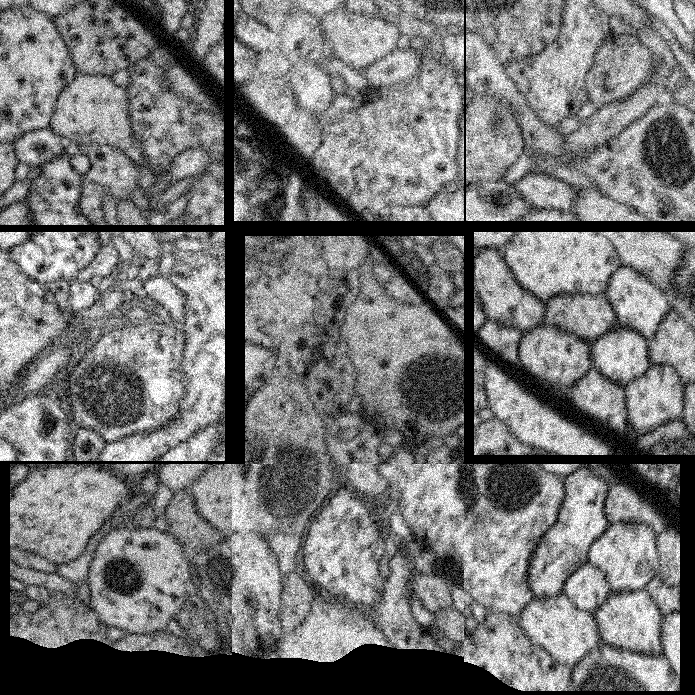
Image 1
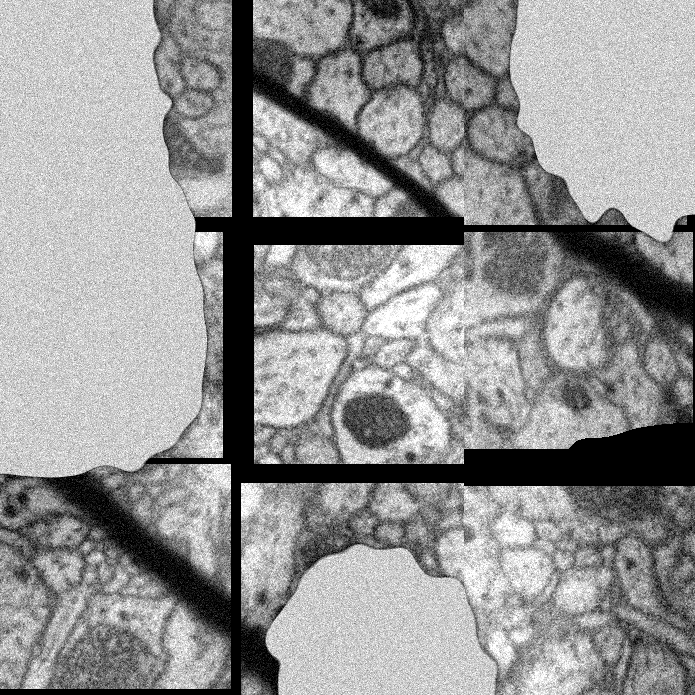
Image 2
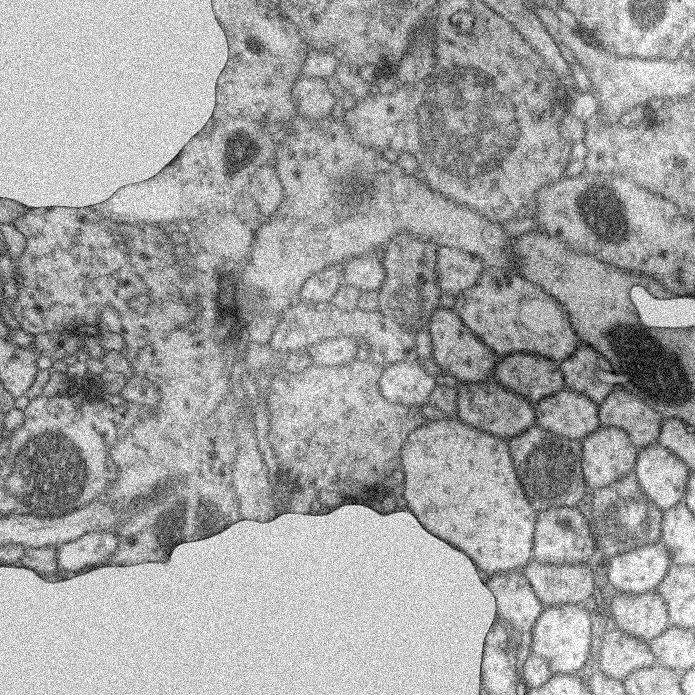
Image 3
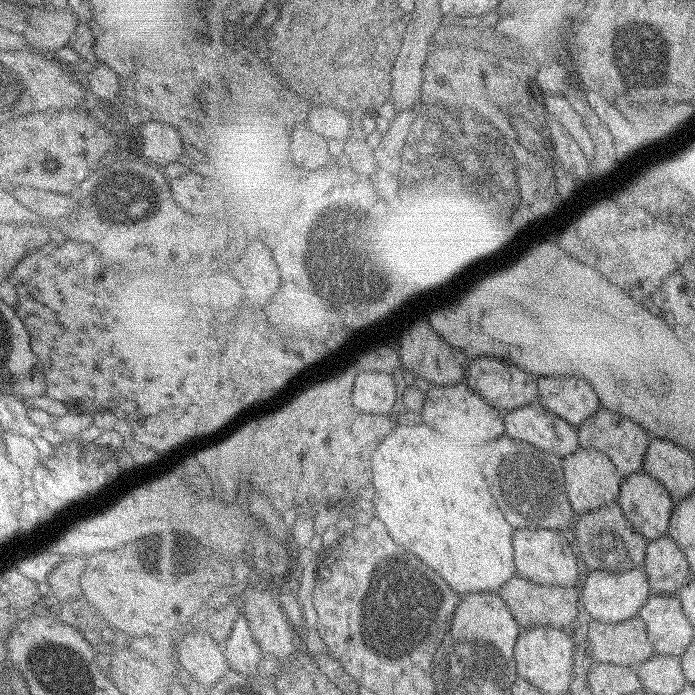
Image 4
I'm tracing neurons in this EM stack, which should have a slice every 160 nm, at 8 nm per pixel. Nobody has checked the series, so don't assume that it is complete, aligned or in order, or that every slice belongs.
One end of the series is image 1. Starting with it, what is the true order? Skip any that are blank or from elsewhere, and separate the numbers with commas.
1, 2, 3, 4

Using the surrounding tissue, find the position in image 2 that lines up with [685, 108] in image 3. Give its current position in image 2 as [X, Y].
[205, 273]

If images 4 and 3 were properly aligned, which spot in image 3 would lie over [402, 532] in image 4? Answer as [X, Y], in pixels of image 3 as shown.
[430, 522]

